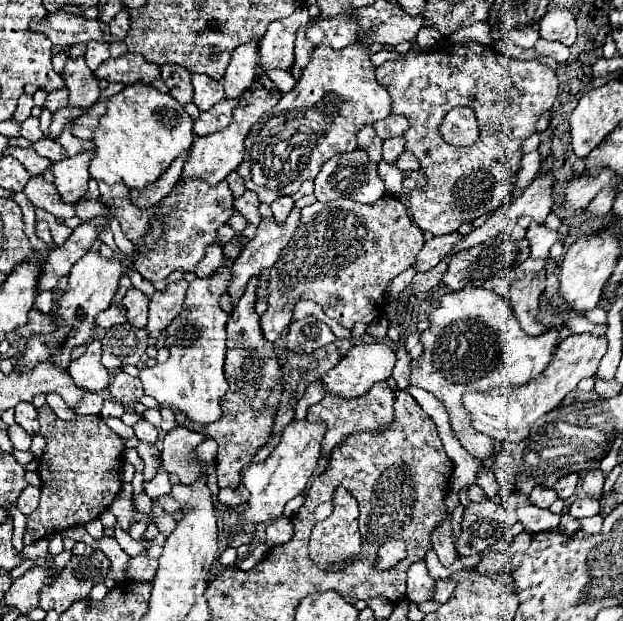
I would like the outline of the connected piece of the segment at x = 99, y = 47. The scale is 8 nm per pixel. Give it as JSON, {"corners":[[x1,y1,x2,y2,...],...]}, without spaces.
{"corners":[[90,41,84,57,86,57,86,65,94,71,94,69,98,69,98,65,102,61,106,61,110,57,110,45,104,45,100,41]]}

